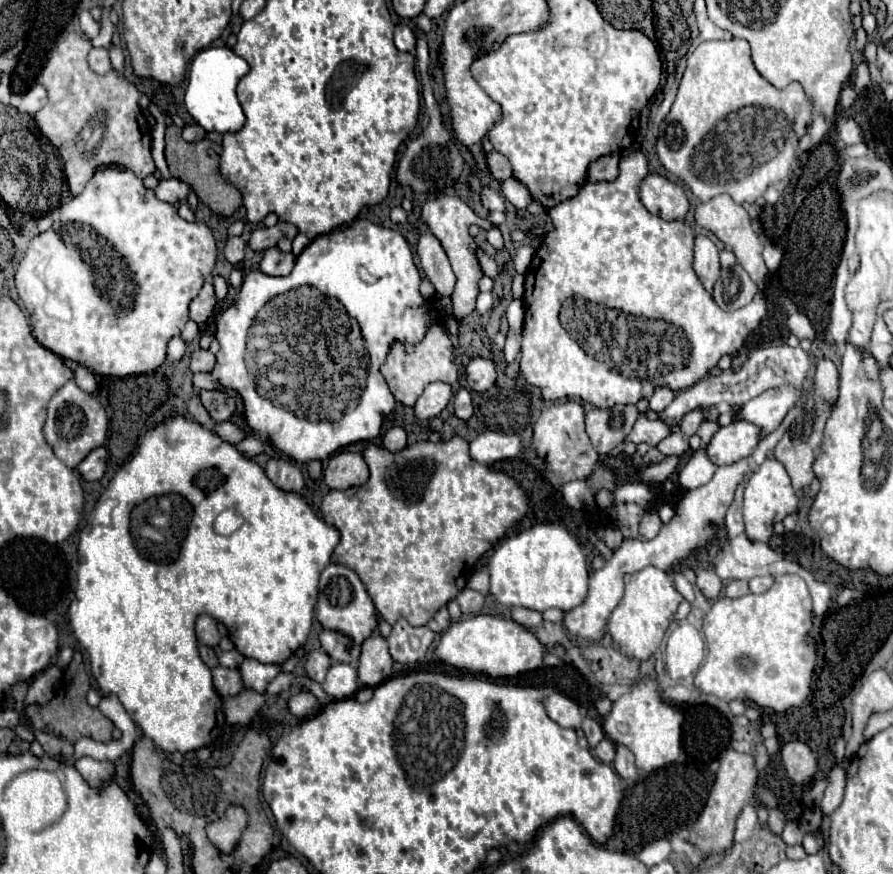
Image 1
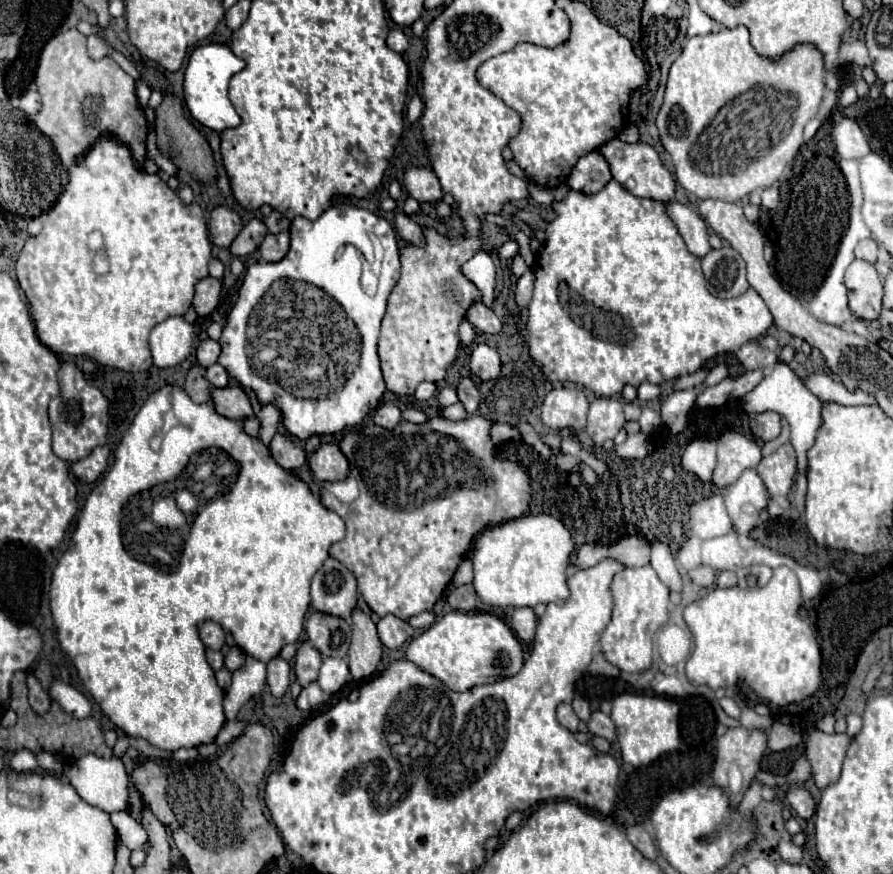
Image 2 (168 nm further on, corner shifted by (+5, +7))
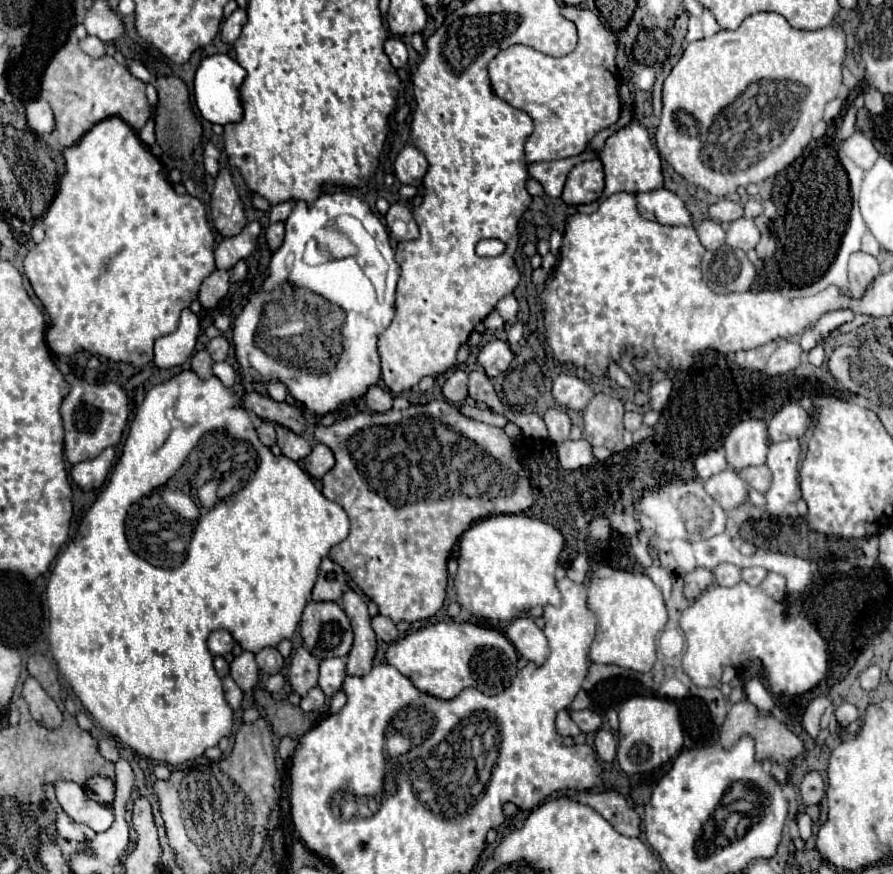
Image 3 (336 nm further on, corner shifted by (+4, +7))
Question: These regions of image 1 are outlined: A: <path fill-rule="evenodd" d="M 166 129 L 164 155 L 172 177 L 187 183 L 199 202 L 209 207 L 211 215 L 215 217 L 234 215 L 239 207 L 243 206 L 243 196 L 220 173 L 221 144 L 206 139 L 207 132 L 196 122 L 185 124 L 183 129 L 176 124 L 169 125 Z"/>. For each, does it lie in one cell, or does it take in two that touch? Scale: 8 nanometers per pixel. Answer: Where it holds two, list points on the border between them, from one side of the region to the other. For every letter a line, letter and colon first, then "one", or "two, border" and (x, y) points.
A: two, border (182, 129), (180, 131), (181, 136), (190, 142), (196, 138), (205, 137)

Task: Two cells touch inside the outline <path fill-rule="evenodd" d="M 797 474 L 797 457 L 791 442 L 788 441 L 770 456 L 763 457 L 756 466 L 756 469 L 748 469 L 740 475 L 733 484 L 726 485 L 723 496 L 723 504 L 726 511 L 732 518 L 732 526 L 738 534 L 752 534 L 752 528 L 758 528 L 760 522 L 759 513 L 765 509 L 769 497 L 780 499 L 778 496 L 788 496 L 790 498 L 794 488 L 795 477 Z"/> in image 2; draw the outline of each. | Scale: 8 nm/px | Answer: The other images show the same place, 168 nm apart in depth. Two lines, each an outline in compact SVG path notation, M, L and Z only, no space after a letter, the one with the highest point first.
M788 441L770 456L763 457L756 466L755 472L759 479L762 479L763 487L766 487L769 497L790 498L797 474L797 457L791 442Z
M748 469L733 484L726 485L723 504L732 518L732 526L738 534L752 534L752 528L758 528L759 513L765 509L769 499L762 479L755 469Z

